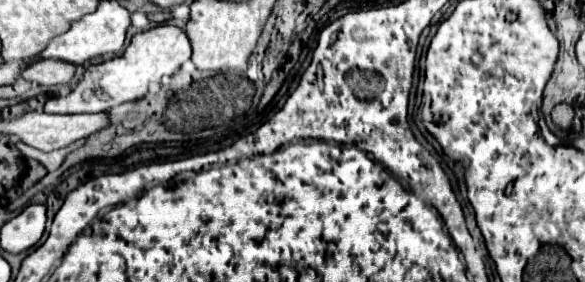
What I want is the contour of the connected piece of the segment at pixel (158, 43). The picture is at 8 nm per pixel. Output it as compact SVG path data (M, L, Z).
M158 25L136 33L126 51L110 61L90 65L82 81L66 97L50 97L44 105L46 113L102 113L126 101L142 99L152 83L160 83L164 75L174 75L180 65L190 59L192 49L188 35L176 25Z

